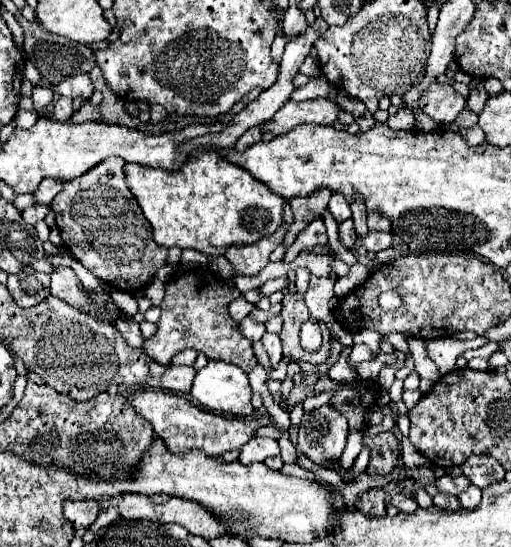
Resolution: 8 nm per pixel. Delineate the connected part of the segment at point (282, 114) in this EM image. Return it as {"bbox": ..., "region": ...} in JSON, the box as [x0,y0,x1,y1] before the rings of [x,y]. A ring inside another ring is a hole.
{"bbox":[263,99,339,135],"region":[[[311,99],[311,101],[287,101],[277,115],[263,125],[265,131],[271,131],[275,135],[285,135],[297,125],[309,123],[309,125],[333,125],[339,119],[339,105],[329,99]]]}

